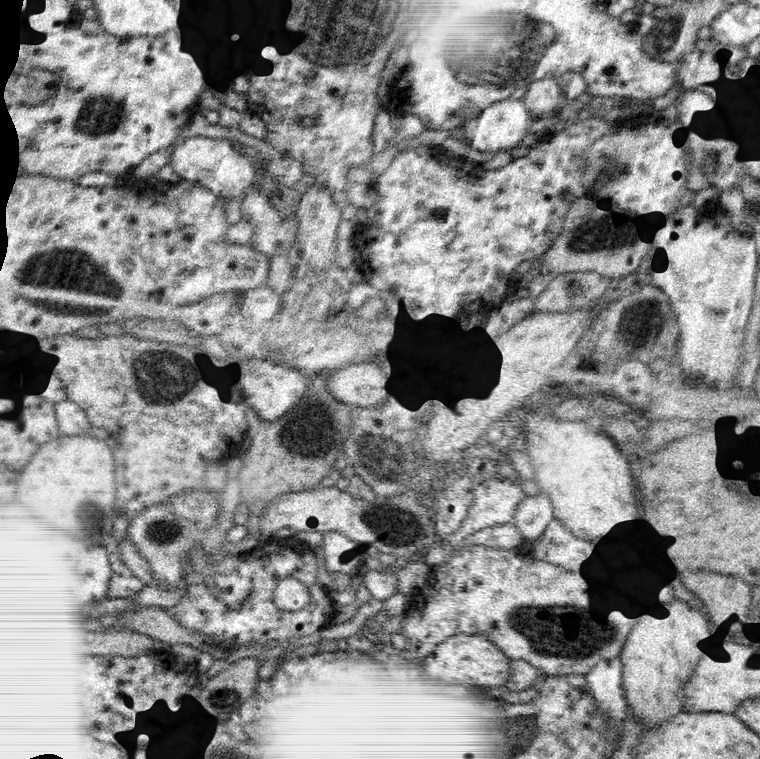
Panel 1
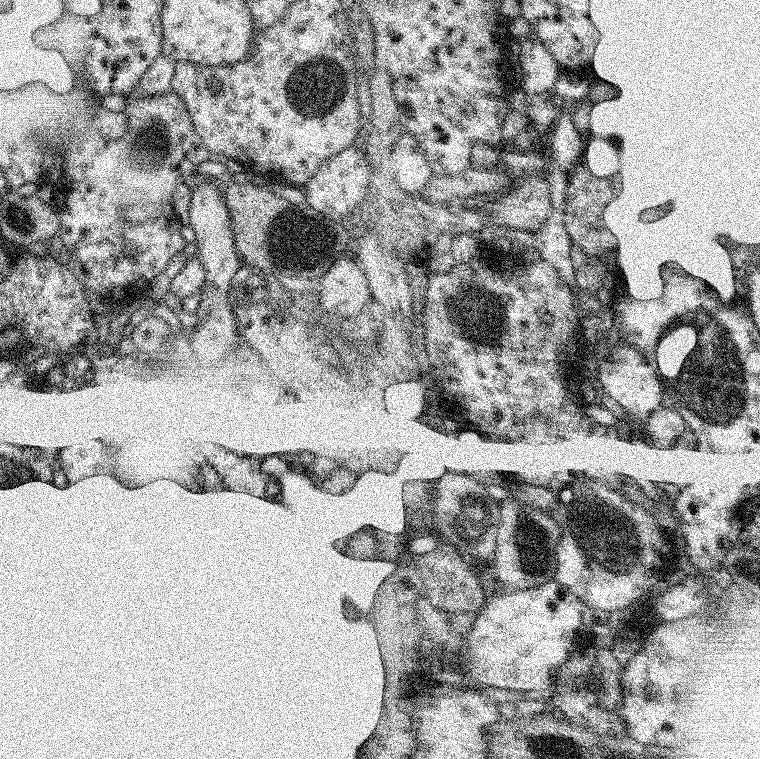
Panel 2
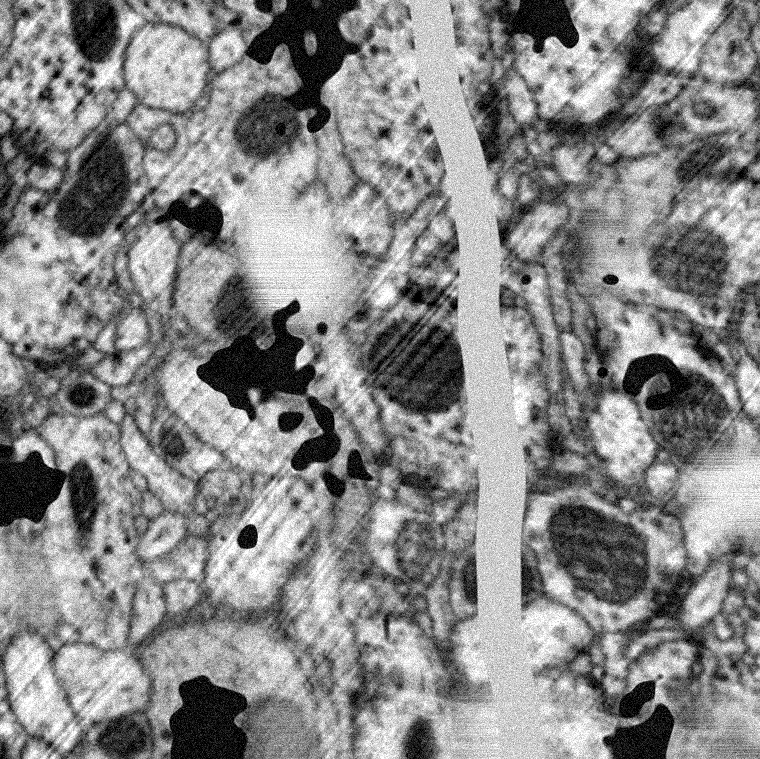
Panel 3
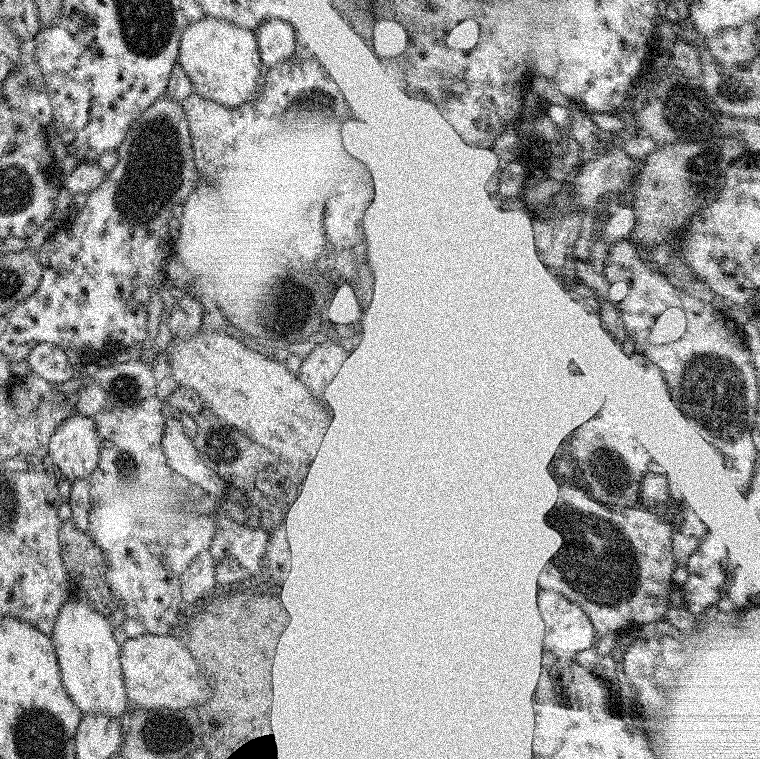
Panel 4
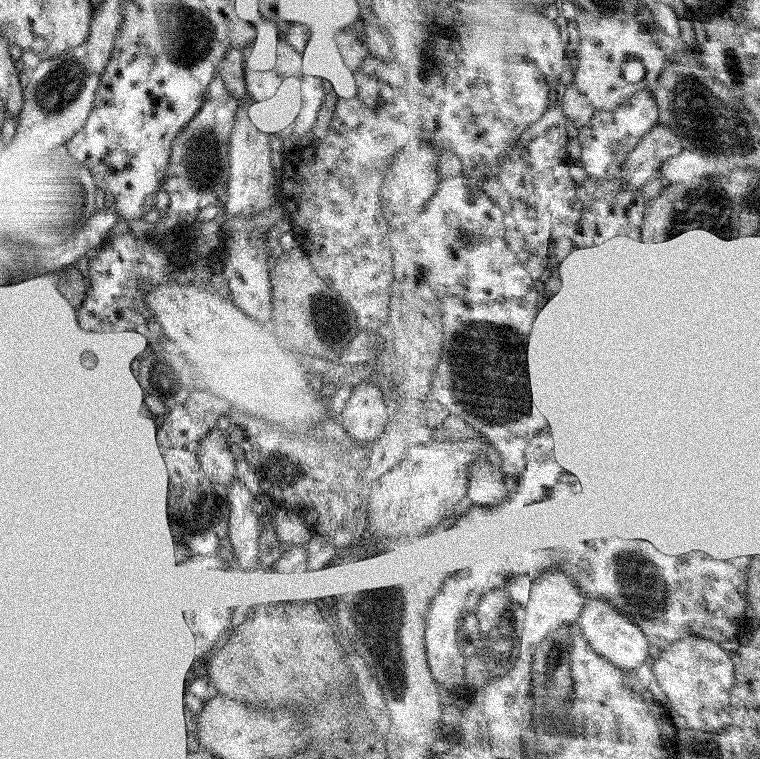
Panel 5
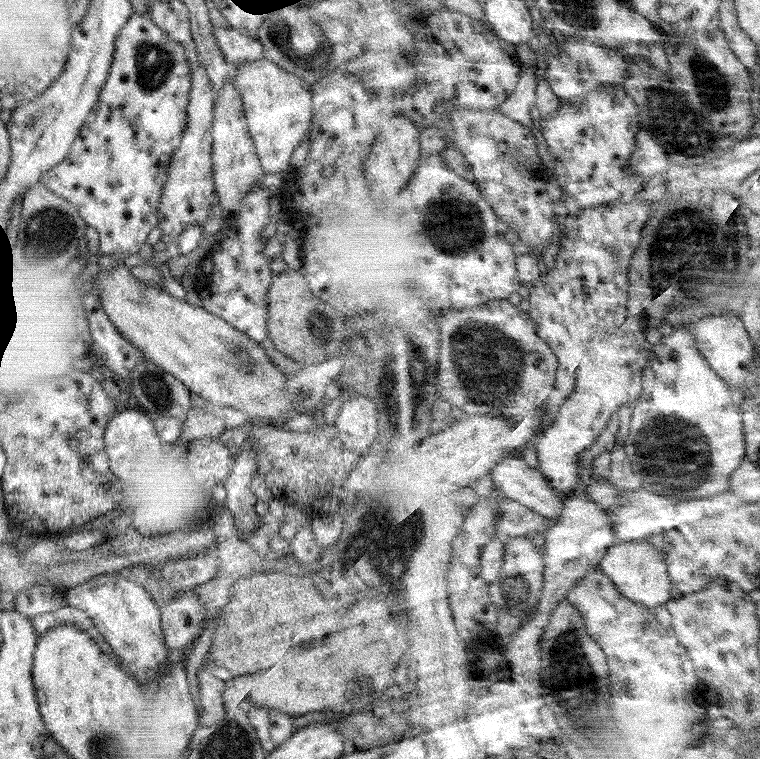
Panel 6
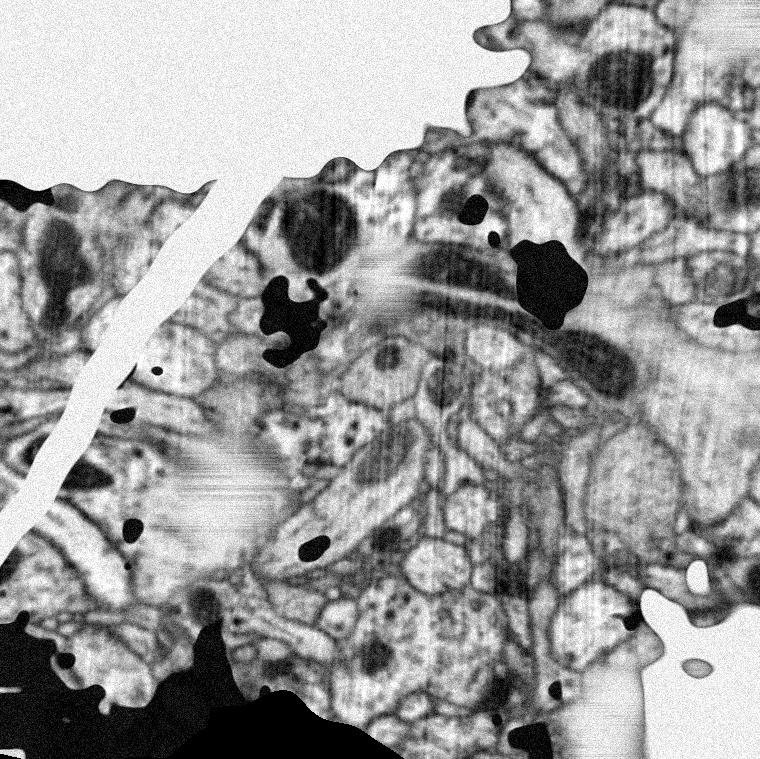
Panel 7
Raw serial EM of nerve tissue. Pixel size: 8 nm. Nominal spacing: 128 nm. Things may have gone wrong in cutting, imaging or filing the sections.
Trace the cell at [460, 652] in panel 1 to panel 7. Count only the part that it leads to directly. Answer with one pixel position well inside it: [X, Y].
[433, 565]

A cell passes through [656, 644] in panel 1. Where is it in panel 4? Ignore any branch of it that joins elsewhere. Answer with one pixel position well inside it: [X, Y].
[160, 674]

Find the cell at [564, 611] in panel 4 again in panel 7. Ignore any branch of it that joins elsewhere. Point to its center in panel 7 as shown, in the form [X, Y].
[714, 136]

